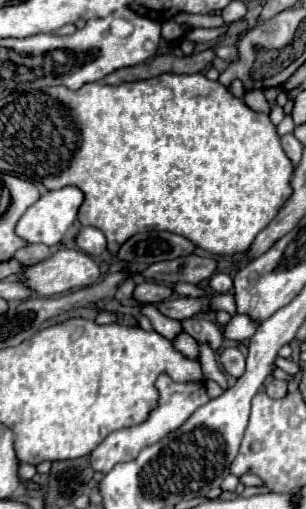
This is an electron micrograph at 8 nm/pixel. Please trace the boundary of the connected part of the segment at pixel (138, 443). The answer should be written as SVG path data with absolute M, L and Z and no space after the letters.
M161 375L157 379L157 389L159 389L159 407L149 415L147 421L143 421L141 425L135 425L135 427L125 427L125 429L109 433L97 445L97 449L89 455L91 457L91 465L93 465L95 471L109 473L113 469L113 465L125 463L129 459L135 459L143 447L161 441L167 433L171 433L177 427L181 427L193 415L195 409L199 409L201 405L209 403L209 397L207 397L207 391L205 391L203 383L177 383L169 375Z

